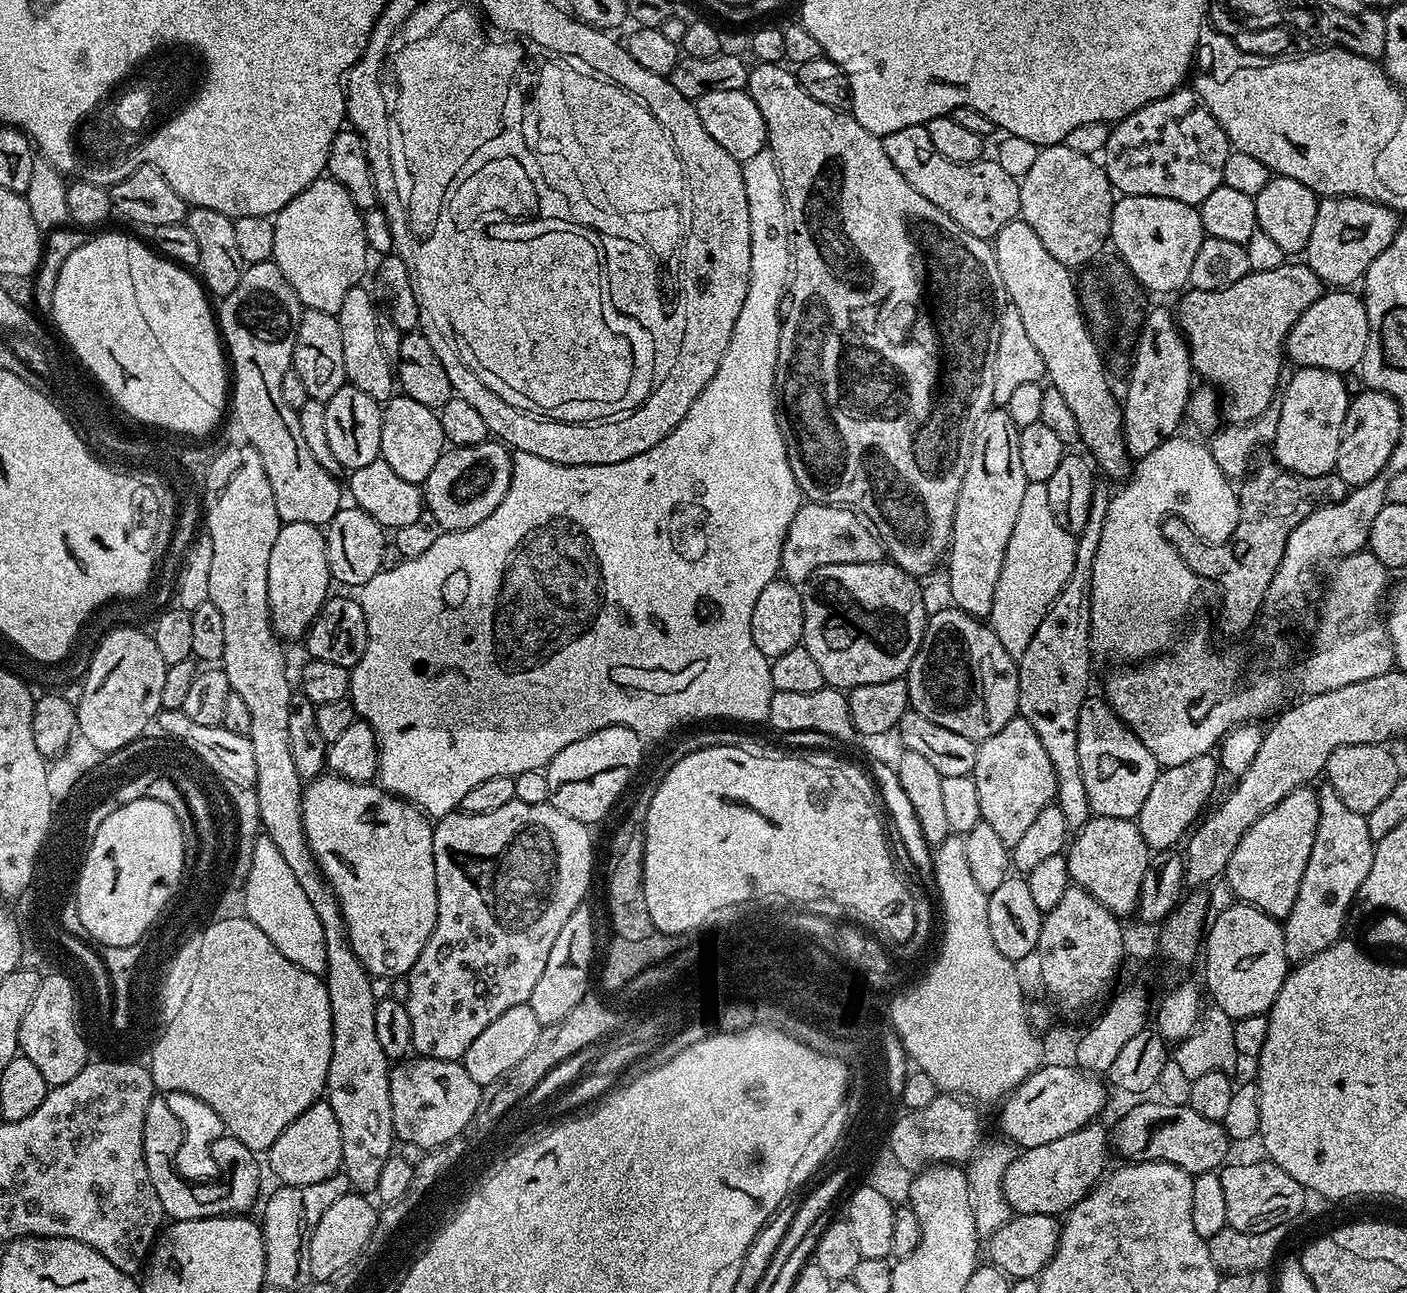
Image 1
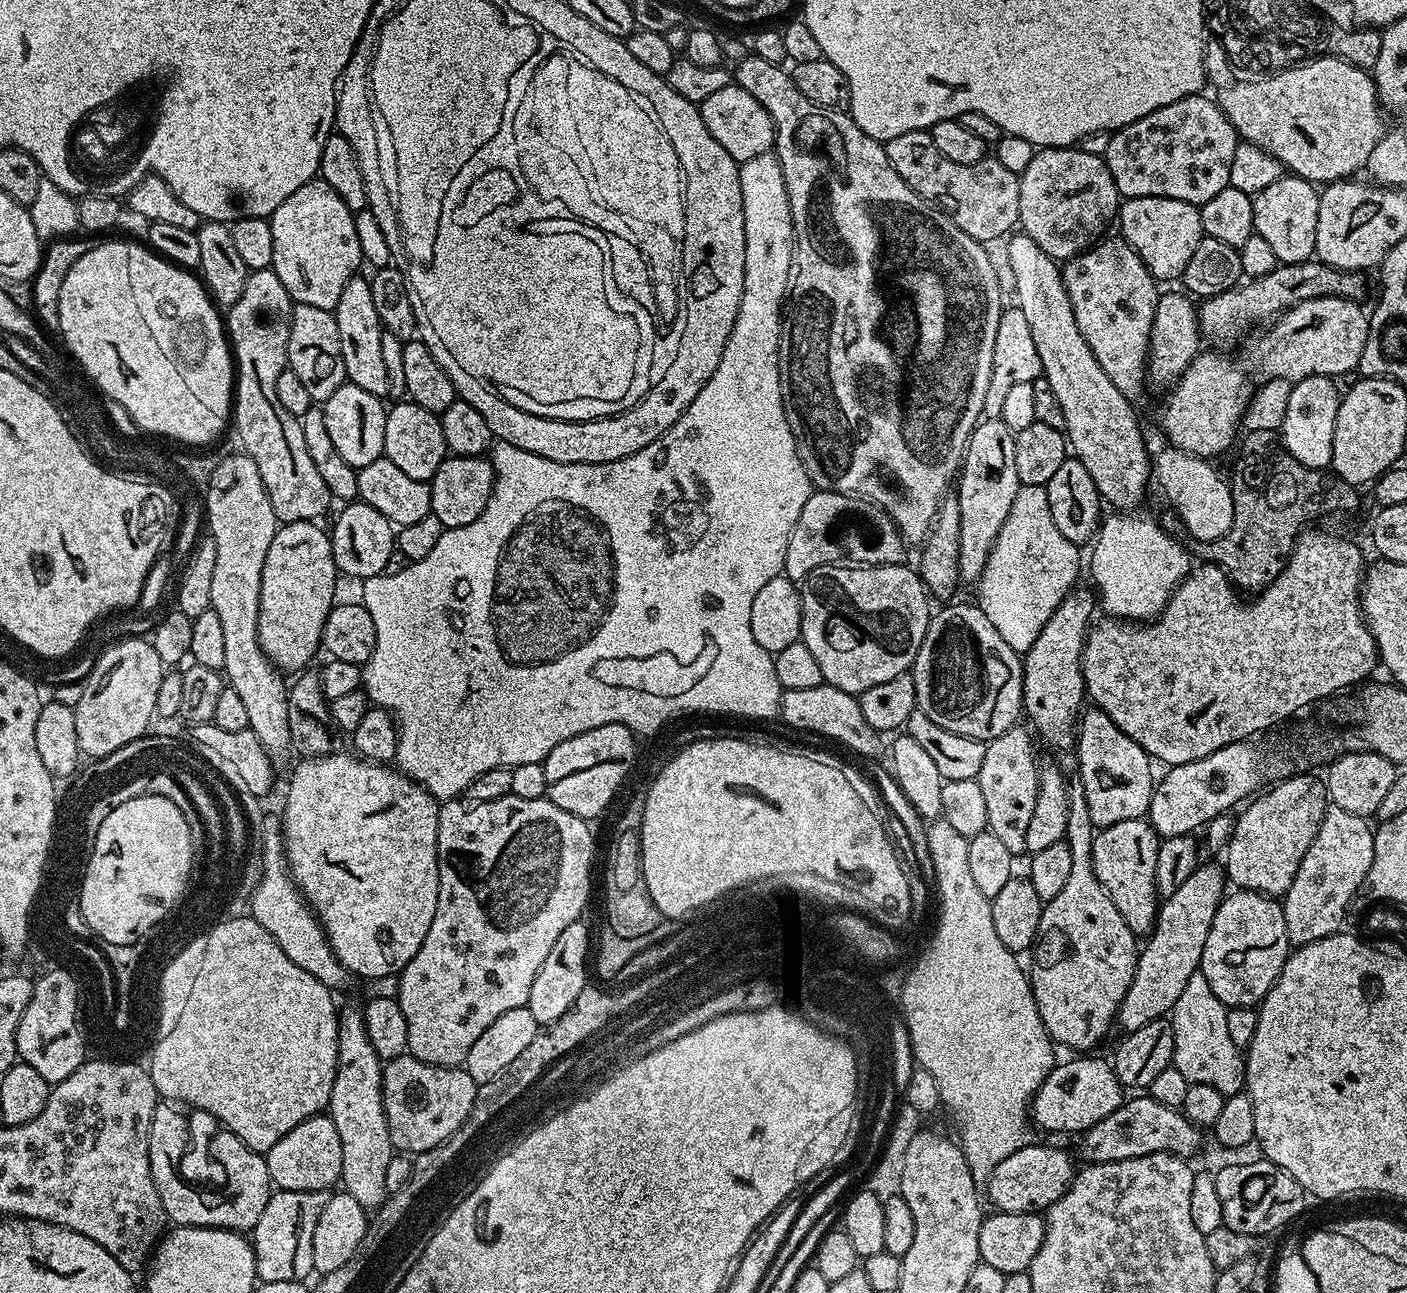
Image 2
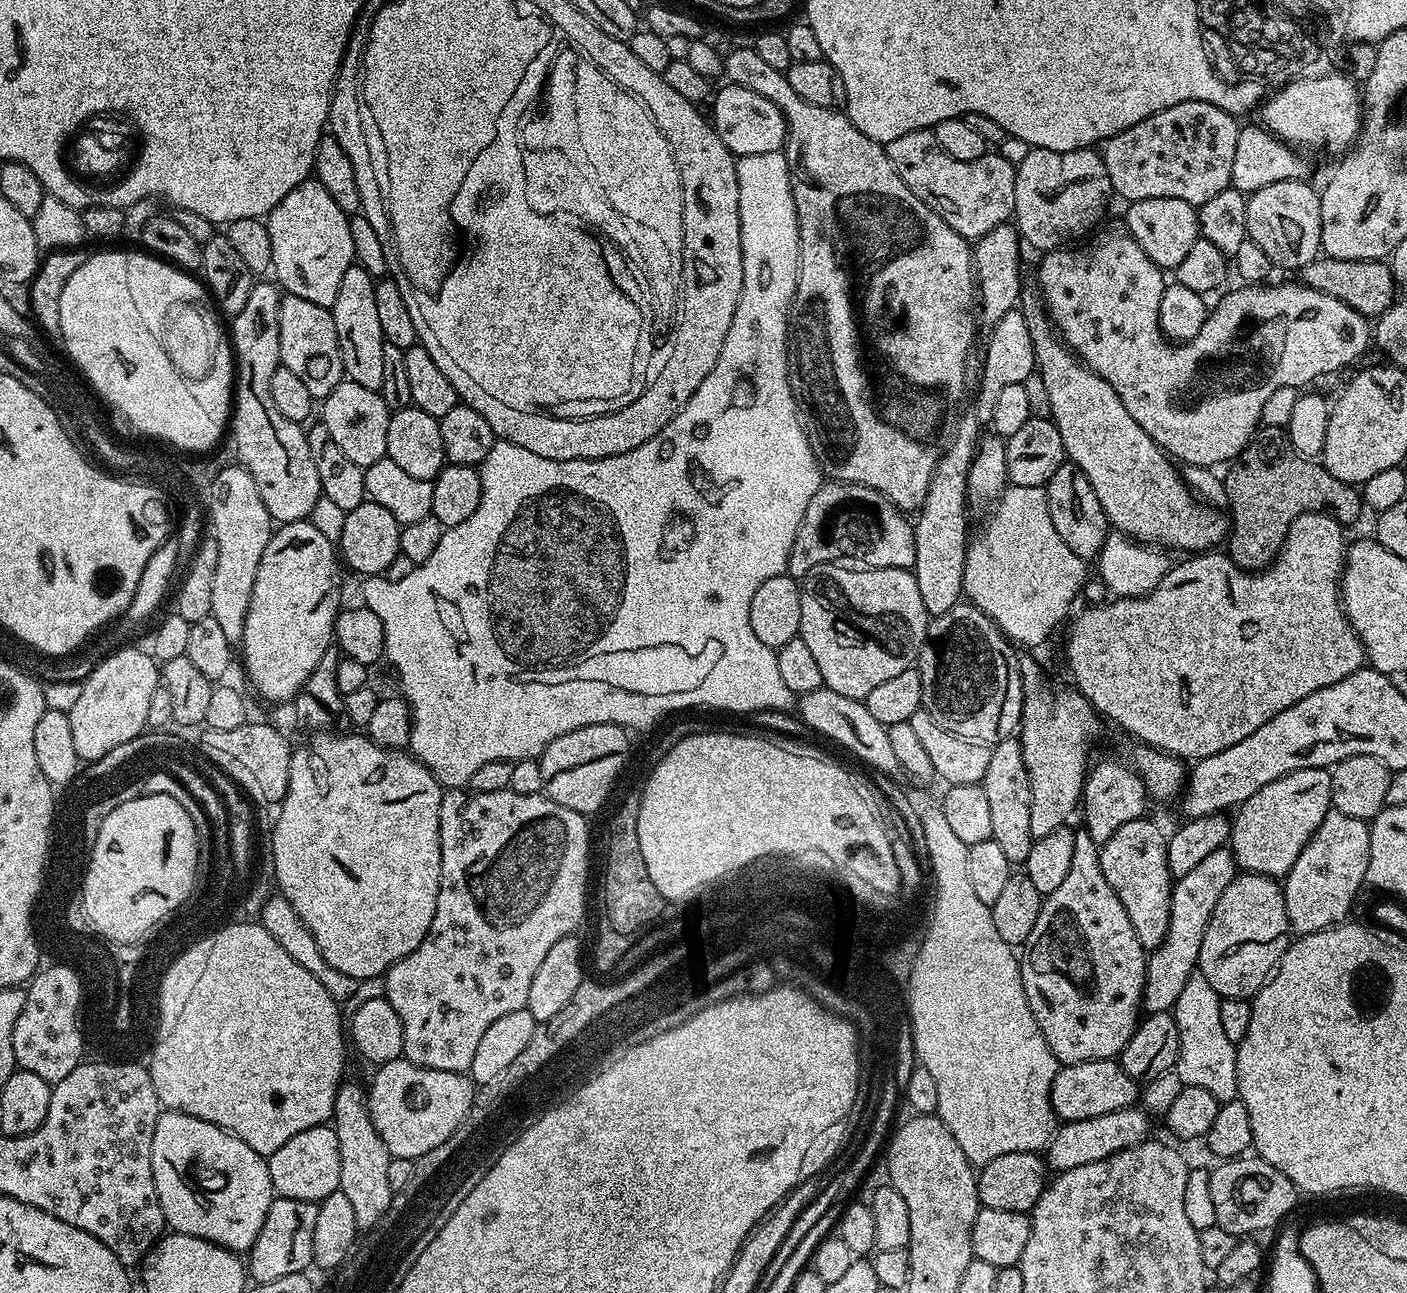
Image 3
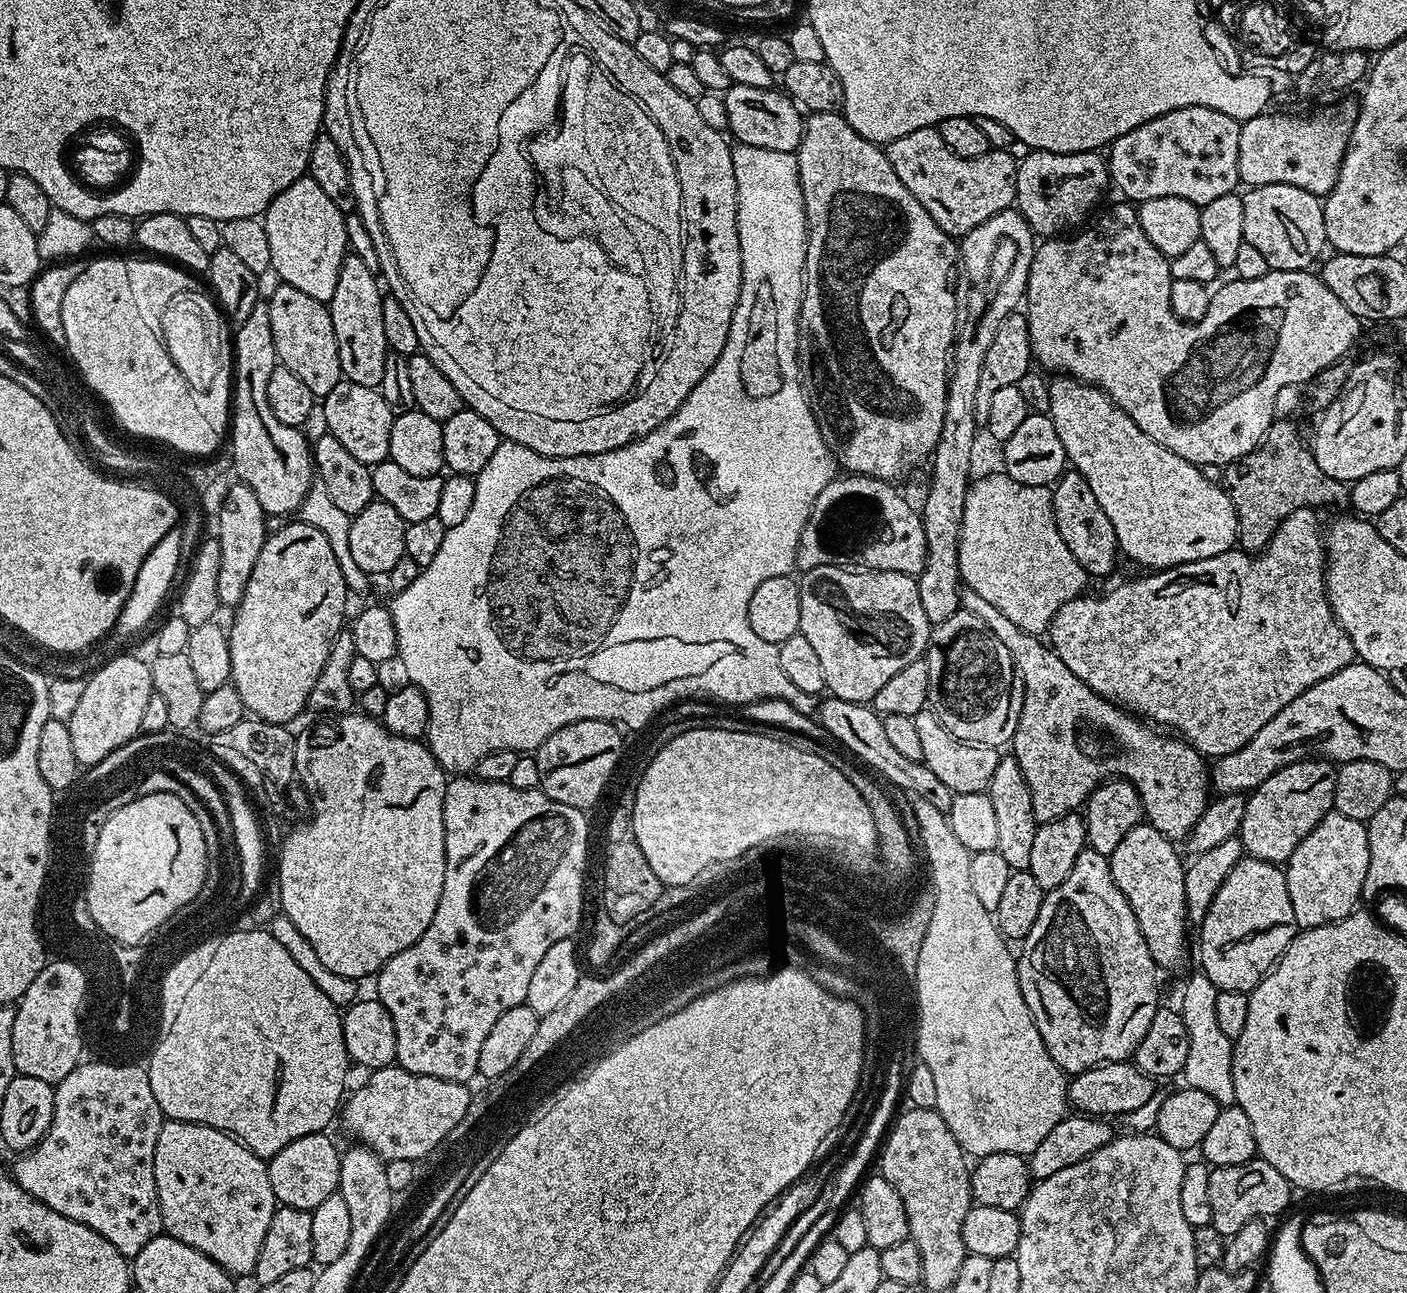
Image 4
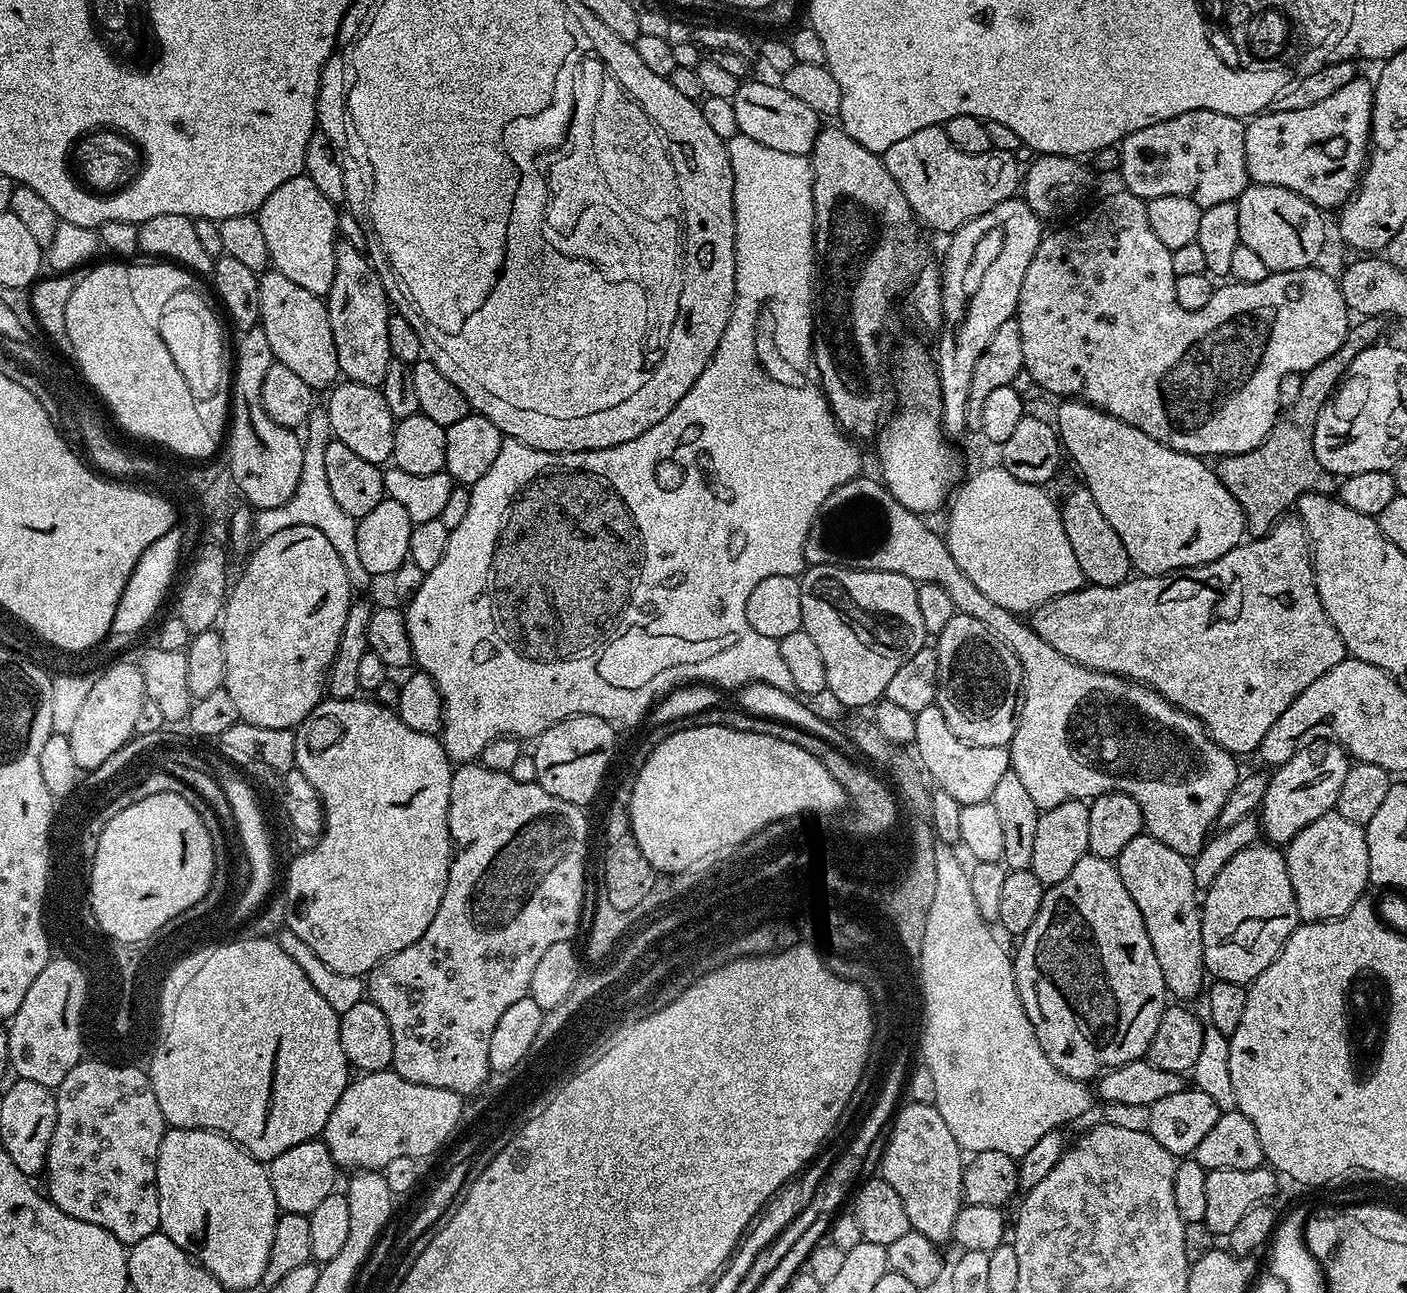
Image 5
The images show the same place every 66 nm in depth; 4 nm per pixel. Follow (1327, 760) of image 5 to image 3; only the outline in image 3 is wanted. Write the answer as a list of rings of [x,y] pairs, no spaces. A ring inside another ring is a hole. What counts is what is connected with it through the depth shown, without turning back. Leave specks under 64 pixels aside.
[[[1307,768],[1306,770],[1294,770],[1267,786],[1262,786],[1258,794],[1246,798],[1246,802],[1235,809],[1231,817],[1232,834],[1230,847],[1236,863],[1243,871],[1257,872],[1263,876],[1273,878],[1287,877],[1288,871],[1298,862],[1298,854],[1310,842],[1314,830],[1322,826],[1322,818],[1332,808],[1332,774],[1327,768]]]

